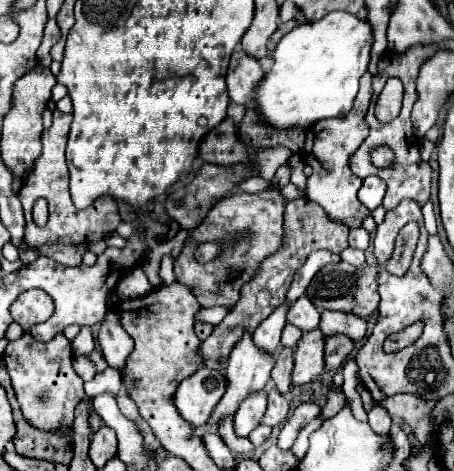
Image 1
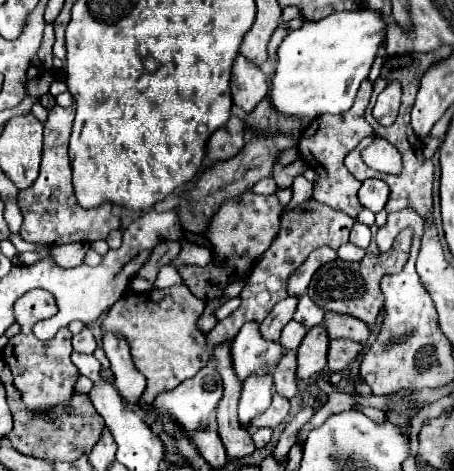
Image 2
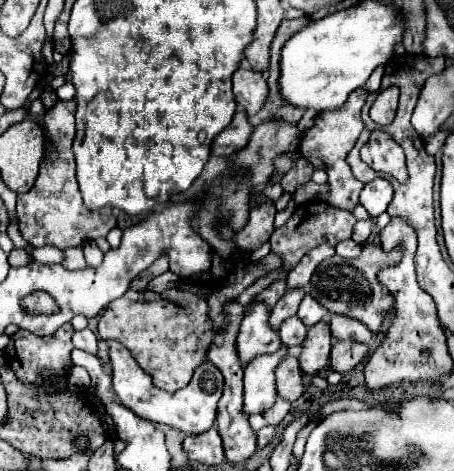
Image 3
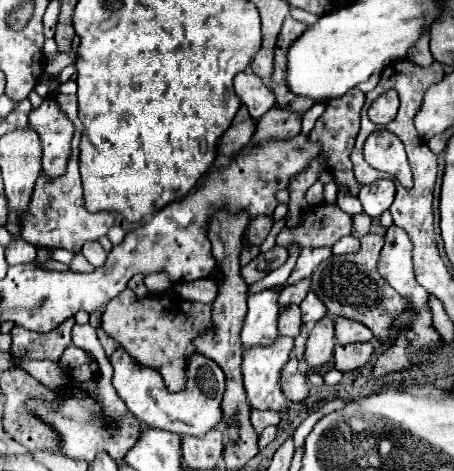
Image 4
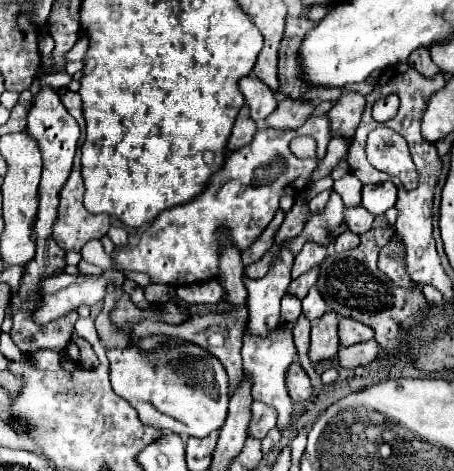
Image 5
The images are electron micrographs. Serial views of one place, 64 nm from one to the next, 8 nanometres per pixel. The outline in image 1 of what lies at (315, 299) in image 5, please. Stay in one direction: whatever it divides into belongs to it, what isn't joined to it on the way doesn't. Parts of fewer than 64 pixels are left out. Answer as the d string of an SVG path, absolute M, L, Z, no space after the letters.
M302 296L294 304L288 306L288 320L286 322L300 328L302 332L316 330L318 322L320 322L320 312L306 296Z

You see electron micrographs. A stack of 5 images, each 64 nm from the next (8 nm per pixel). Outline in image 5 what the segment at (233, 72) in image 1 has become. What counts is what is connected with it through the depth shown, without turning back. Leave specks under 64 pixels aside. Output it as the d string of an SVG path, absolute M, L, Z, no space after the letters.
M244 76L238 82L240 92L244 94L246 104L250 106L250 116L254 122L262 122L268 114L272 114L278 106L278 100L274 98L274 92L258 78L252 76Z

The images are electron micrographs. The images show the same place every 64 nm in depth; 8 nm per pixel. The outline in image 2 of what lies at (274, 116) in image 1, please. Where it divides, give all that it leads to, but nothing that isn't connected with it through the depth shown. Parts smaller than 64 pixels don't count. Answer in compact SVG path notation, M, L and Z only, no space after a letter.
M362 8L360 12L332 12L318 22L306 22L302 28L292 30L278 48L276 72L270 80L268 102L282 116L316 118L324 114L342 114L352 108L360 82L368 76L368 70L376 58L378 46L386 38L386 20L378 12Z

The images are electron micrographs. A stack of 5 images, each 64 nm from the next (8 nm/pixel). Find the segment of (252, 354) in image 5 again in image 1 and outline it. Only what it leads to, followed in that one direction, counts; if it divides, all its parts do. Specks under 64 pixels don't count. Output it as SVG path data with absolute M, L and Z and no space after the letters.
M266 392L250 394L238 408L234 416L234 432L236 436L248 436L256 424L260 424L266 412Z

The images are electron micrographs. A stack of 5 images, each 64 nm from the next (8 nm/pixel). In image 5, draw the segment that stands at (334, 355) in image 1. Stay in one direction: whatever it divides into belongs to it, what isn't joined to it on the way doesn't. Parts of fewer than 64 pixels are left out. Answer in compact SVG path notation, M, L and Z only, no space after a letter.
M368 340L368 342L358 342L352 346L342 346L338 350L338 362L342 368L356 368L370 364L378 356L378 342Z

